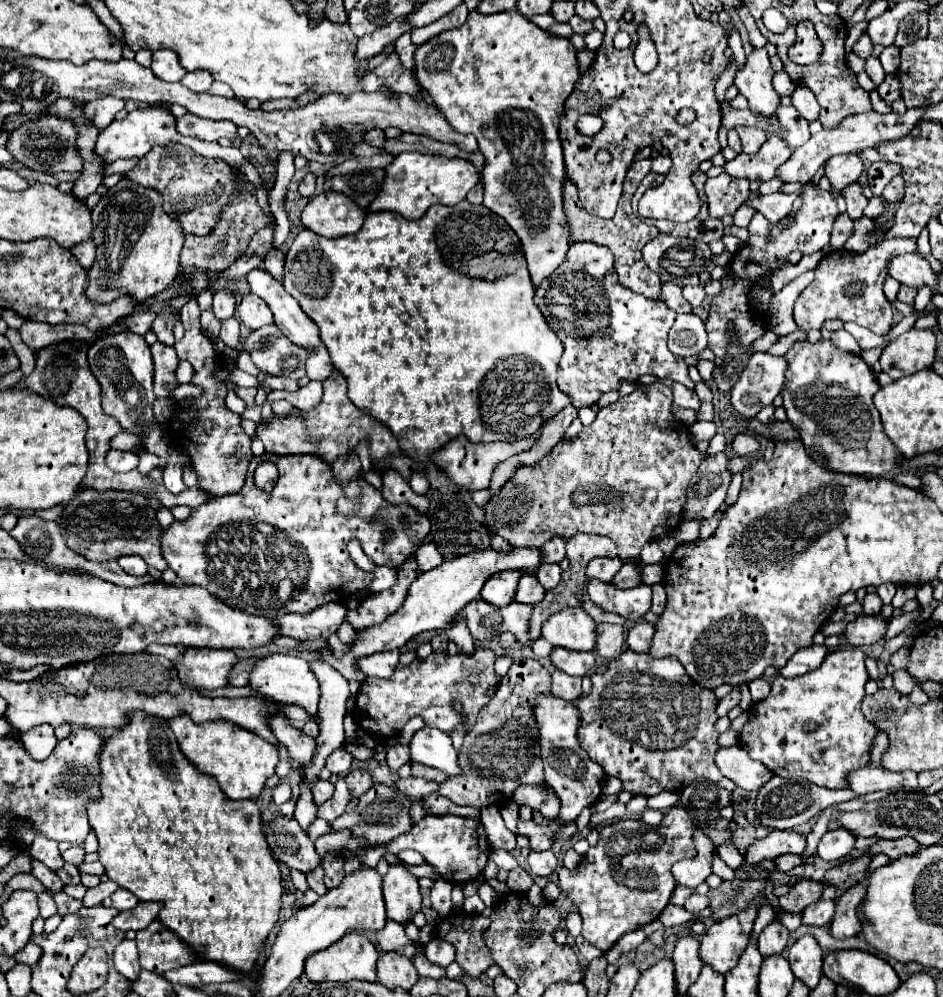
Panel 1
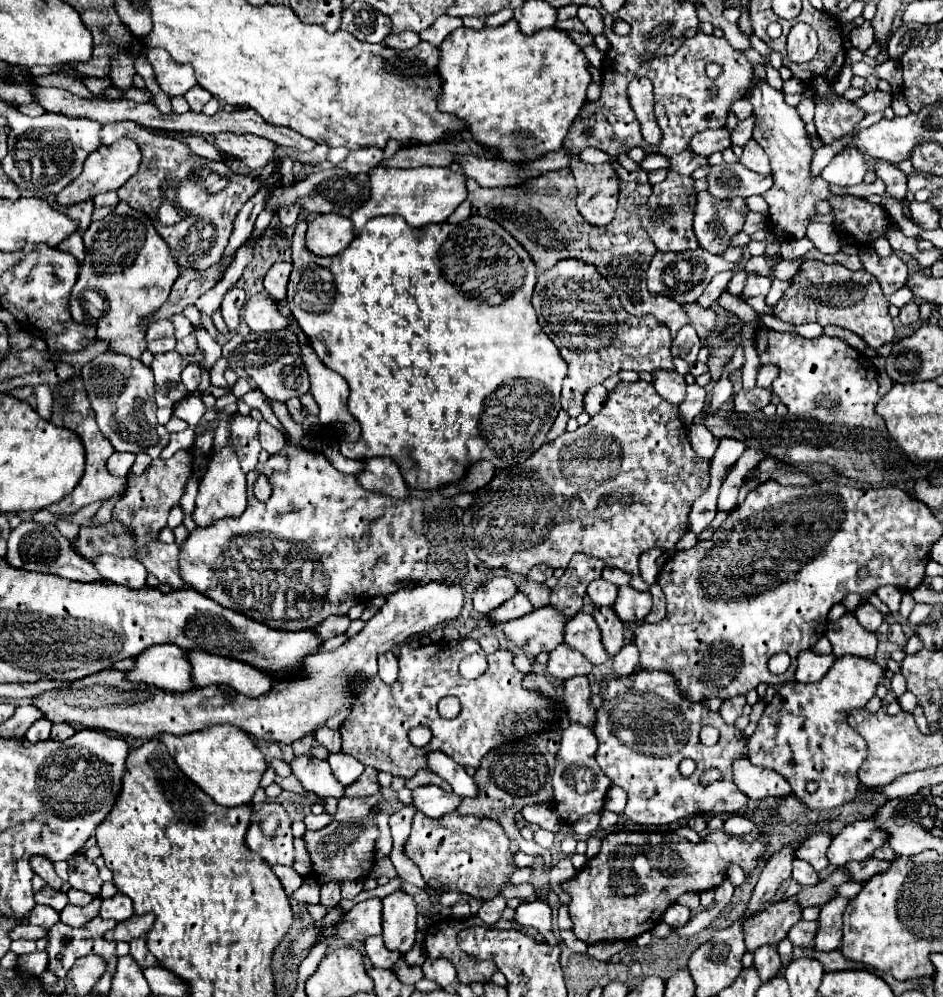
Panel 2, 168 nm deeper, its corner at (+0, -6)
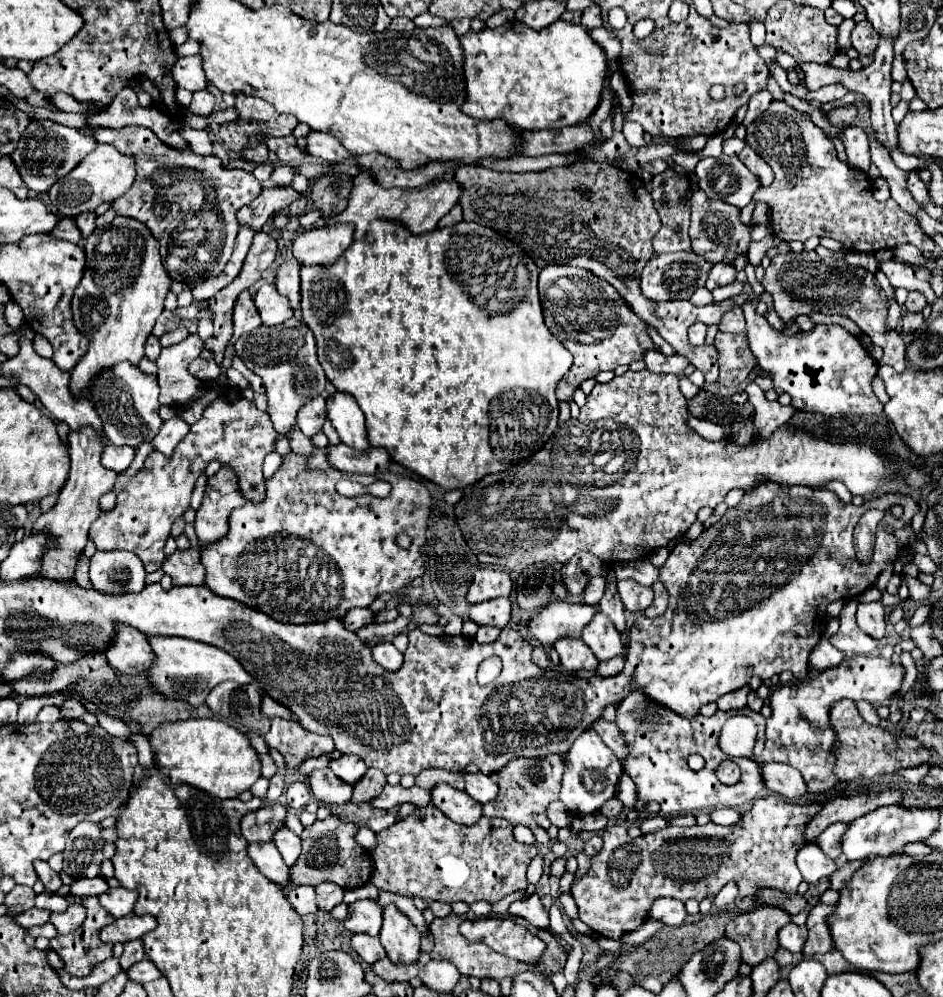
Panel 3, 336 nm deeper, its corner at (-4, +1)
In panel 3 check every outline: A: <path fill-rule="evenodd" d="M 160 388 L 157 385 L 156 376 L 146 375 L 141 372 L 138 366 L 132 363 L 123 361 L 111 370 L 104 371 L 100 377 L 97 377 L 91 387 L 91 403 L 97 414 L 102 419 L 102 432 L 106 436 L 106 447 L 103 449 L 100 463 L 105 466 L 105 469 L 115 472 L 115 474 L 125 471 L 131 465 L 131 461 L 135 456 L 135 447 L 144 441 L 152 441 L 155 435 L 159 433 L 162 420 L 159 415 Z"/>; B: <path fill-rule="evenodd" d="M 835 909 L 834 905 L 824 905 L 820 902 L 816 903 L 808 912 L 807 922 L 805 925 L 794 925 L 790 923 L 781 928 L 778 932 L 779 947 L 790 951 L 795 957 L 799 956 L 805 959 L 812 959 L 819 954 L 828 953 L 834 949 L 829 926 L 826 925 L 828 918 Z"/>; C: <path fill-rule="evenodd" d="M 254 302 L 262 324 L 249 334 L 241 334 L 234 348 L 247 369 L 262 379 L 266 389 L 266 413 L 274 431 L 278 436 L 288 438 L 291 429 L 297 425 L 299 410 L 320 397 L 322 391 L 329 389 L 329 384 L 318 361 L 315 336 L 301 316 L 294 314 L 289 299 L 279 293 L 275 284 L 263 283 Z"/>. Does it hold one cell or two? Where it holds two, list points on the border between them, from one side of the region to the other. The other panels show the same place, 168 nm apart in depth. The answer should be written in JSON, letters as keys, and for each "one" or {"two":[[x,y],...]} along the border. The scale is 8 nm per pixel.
{"A":{"two":[[107,443],[130,445],[134,448]]},"B":{"two":[[805,924],[806,935],[799,955]]},"C":{"two":[[295,315],[273,326],[261,324]]}}

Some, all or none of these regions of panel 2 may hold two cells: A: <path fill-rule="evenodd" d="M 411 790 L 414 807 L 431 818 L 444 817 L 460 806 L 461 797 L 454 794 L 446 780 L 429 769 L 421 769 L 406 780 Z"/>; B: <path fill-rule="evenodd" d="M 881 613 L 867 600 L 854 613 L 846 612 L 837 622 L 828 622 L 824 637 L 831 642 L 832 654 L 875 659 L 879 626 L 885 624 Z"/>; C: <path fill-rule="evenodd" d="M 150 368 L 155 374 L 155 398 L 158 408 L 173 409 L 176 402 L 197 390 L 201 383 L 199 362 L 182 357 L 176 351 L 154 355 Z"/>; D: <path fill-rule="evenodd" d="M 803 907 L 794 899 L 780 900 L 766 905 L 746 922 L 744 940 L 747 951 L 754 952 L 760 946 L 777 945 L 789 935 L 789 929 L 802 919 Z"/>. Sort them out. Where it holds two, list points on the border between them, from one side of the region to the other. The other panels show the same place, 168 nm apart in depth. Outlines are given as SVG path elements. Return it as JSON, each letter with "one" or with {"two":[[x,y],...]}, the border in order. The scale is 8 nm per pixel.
{"A":{"two":[[411,790],[418,785],[433,784],[451,791]]},"B":{"two":[[854,613],[854,617],[865,628],[876,633]]},"C":{"two":[[191,362],[180,374],[182,384],[190,392]]},"D":"one"}

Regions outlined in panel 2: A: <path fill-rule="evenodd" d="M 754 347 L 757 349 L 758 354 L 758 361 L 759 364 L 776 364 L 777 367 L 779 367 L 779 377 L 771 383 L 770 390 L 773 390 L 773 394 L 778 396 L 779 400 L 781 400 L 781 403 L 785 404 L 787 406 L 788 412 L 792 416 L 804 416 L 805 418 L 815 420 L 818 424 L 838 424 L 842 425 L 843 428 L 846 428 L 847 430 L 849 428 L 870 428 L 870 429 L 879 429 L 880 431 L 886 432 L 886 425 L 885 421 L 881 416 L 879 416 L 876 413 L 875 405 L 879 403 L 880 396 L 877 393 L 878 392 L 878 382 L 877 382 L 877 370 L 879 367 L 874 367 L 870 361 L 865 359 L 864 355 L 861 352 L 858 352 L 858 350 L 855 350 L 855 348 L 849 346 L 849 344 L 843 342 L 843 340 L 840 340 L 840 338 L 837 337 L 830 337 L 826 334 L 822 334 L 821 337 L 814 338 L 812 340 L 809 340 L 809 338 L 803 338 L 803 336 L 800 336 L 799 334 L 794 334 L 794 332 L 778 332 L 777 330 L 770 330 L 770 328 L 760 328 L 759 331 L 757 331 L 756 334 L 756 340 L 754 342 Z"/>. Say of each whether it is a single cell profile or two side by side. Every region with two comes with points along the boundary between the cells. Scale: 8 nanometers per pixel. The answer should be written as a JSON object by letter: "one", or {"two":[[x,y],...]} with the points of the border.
{"A":"one"}

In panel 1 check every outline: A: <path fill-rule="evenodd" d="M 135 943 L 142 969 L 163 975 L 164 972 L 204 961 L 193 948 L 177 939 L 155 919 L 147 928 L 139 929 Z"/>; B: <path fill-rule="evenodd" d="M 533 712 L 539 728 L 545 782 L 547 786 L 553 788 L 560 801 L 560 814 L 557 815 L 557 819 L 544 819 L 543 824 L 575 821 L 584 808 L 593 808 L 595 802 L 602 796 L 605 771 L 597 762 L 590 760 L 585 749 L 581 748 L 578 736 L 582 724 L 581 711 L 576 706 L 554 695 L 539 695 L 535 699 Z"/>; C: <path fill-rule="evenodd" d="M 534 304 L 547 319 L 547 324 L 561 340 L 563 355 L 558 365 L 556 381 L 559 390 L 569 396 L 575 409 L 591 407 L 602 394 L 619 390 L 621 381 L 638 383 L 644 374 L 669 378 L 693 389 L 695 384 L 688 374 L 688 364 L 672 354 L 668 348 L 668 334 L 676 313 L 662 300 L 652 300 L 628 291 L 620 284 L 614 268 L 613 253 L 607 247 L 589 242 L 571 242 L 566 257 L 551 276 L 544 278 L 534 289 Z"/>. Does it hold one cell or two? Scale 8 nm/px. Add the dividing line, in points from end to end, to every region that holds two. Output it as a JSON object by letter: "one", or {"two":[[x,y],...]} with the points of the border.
{"A":"one","B":"one","C":"one"}

